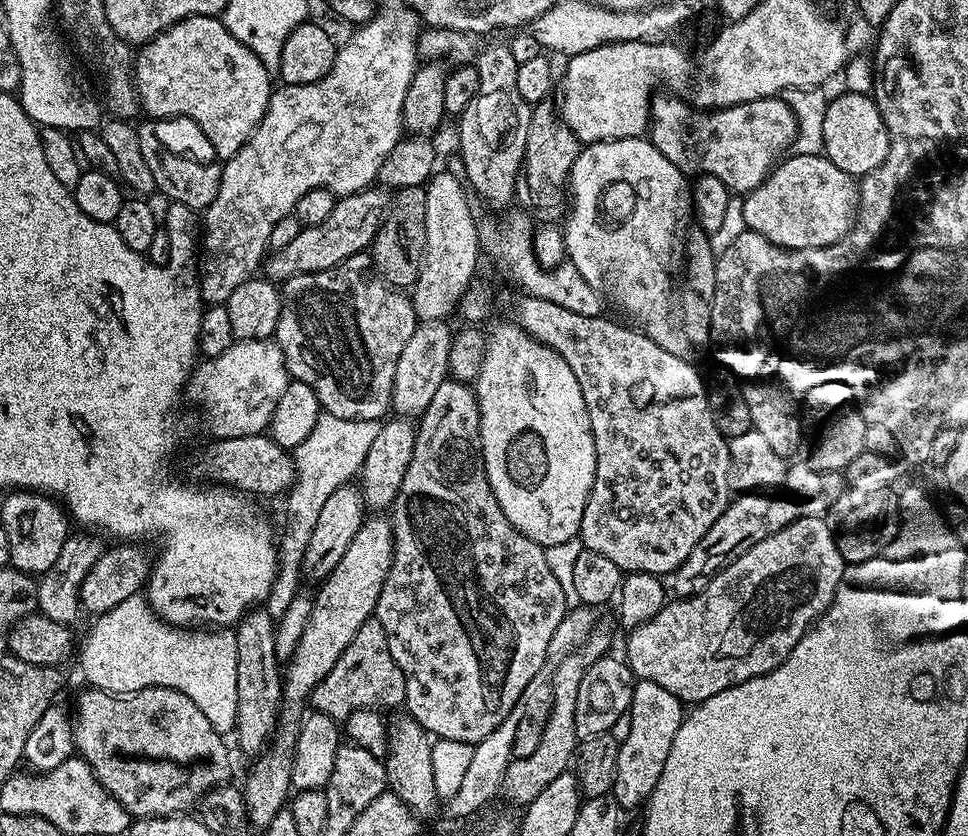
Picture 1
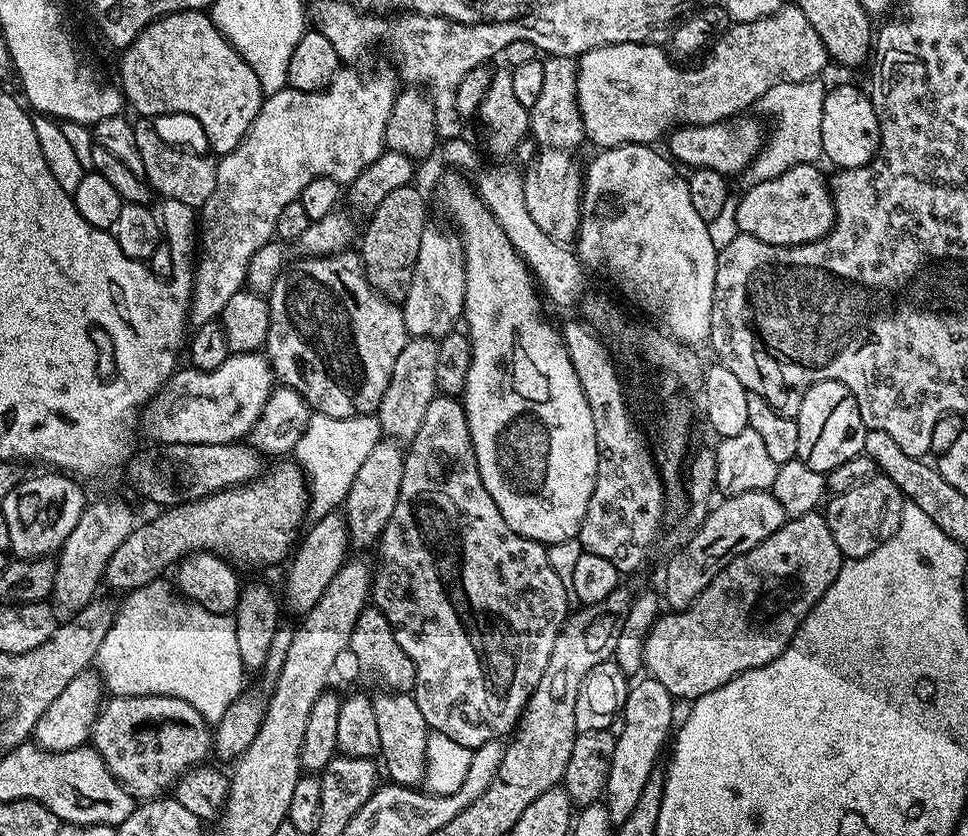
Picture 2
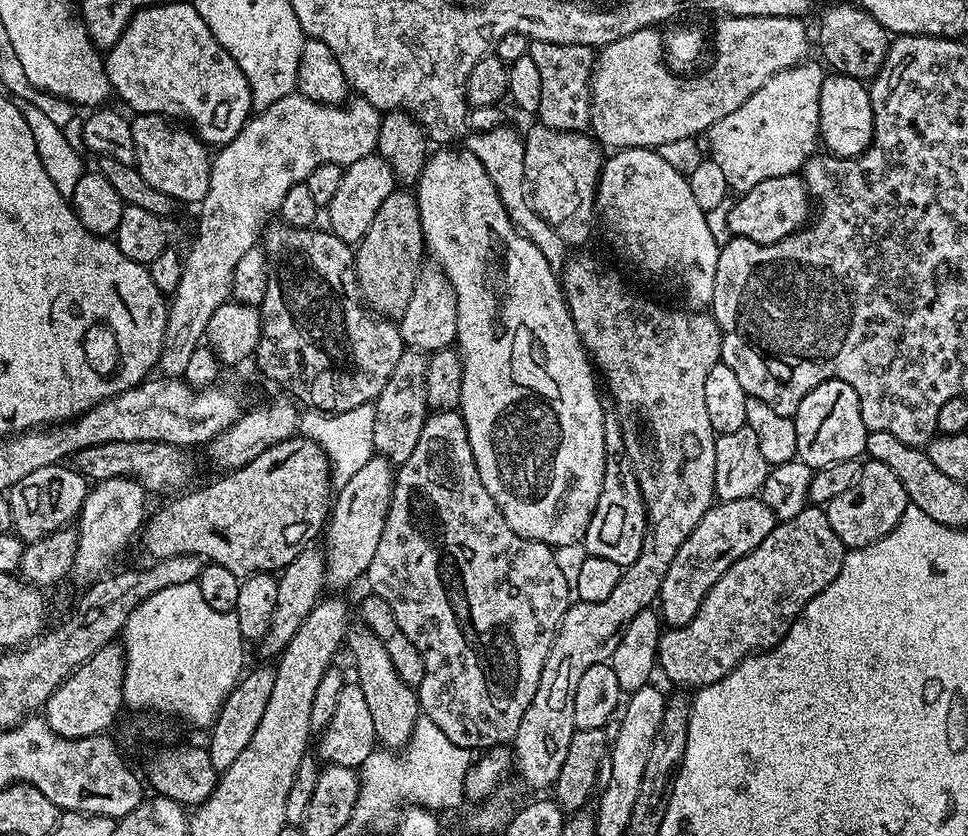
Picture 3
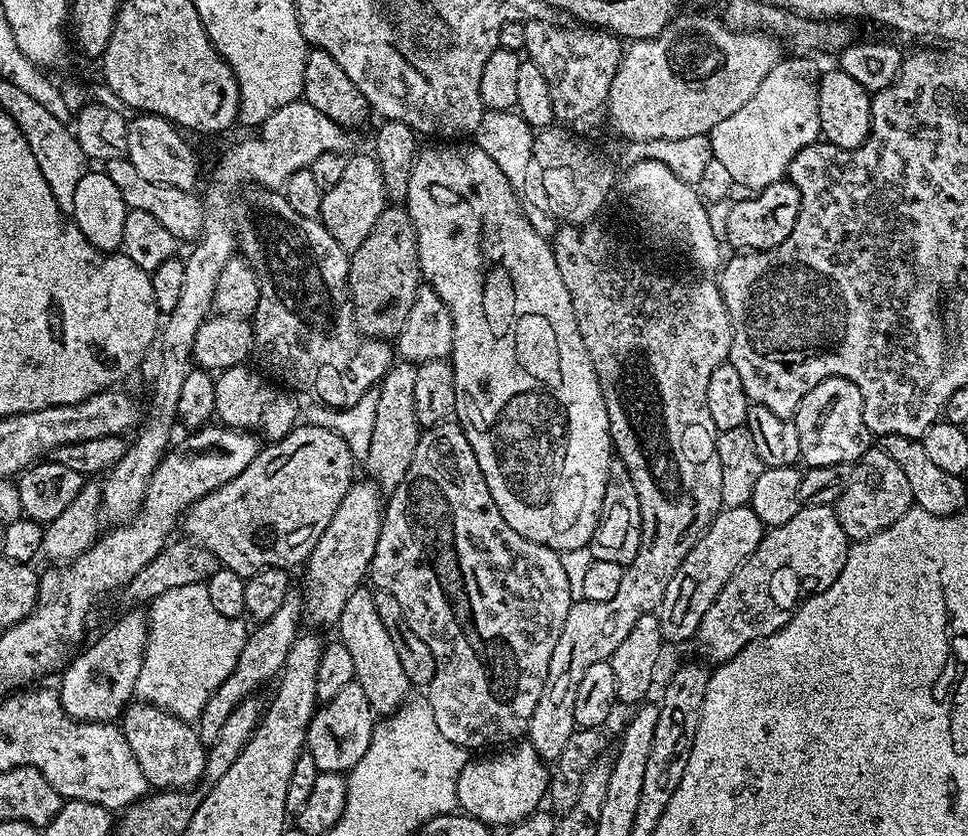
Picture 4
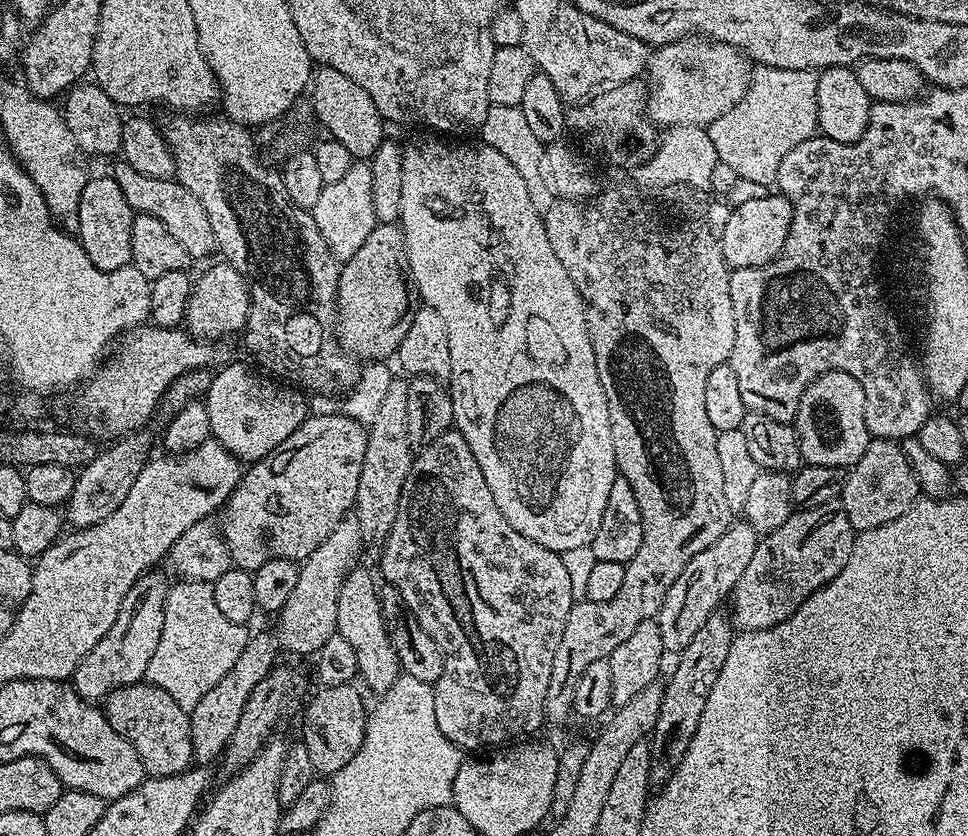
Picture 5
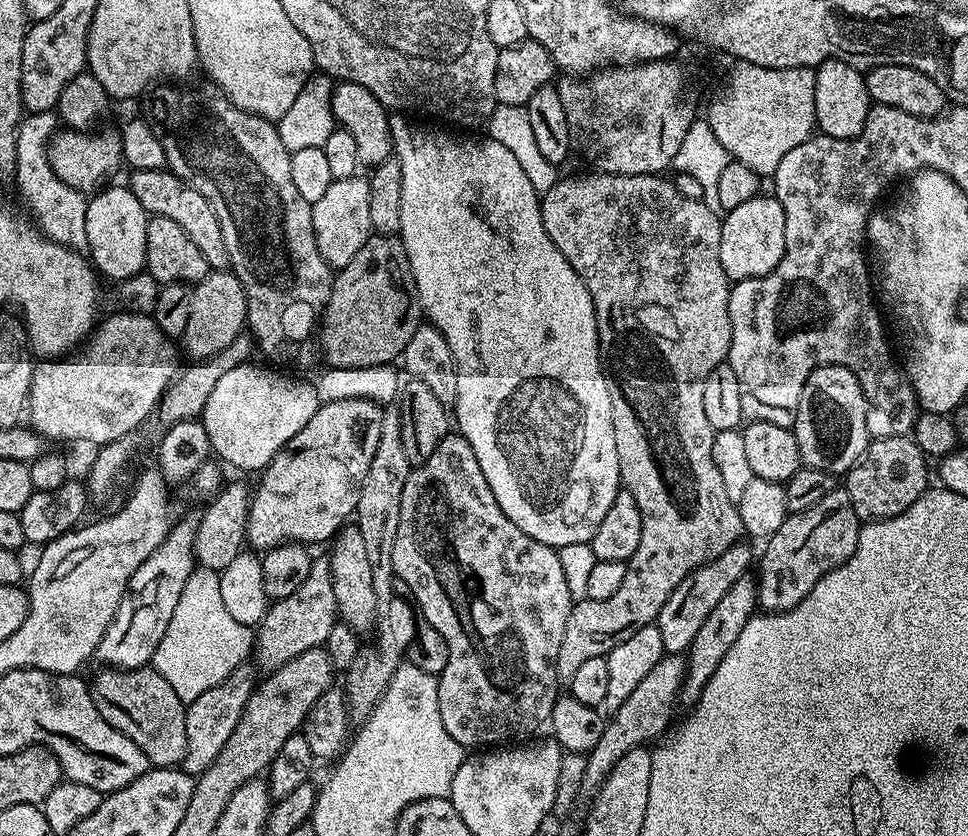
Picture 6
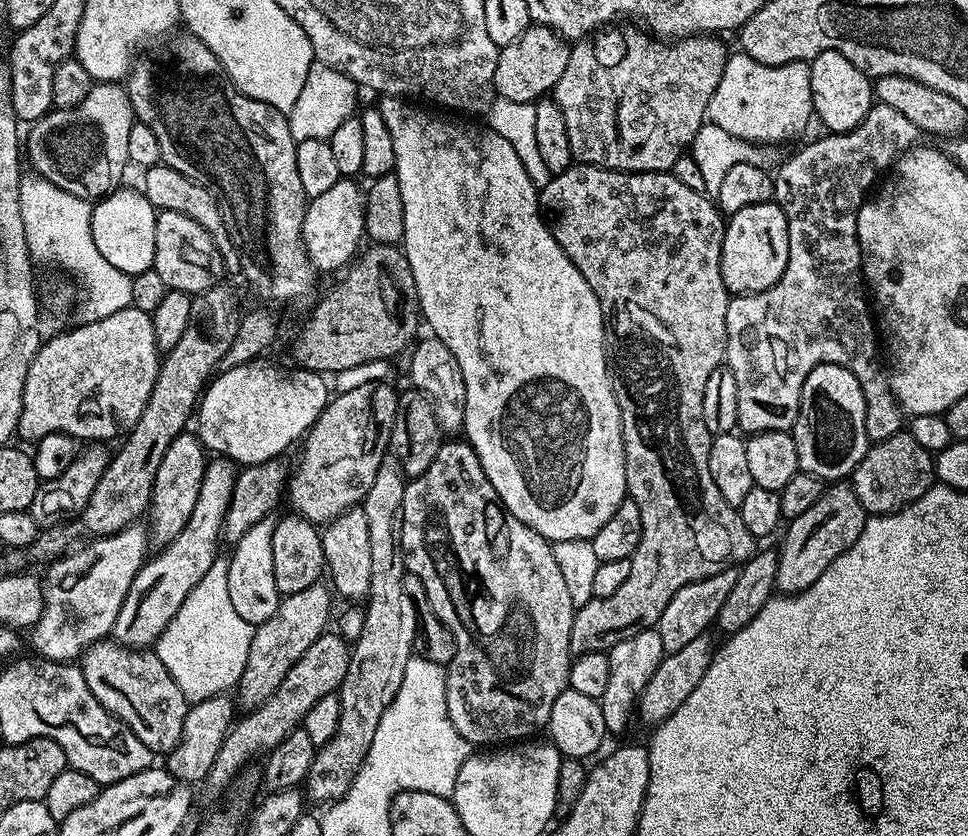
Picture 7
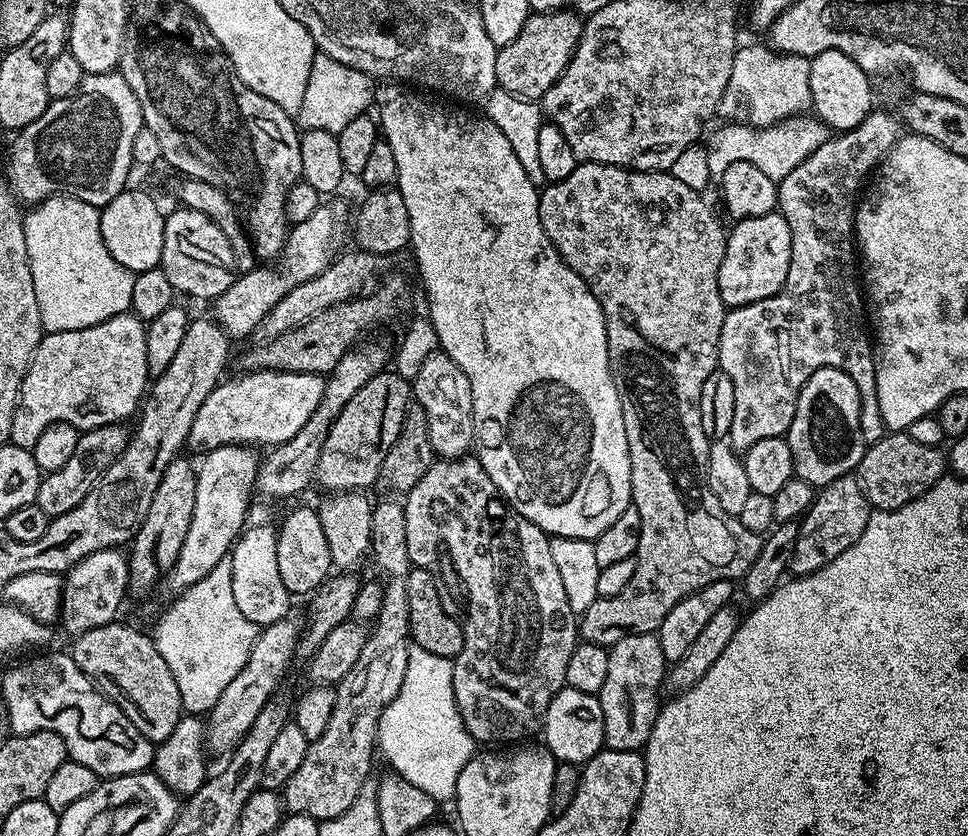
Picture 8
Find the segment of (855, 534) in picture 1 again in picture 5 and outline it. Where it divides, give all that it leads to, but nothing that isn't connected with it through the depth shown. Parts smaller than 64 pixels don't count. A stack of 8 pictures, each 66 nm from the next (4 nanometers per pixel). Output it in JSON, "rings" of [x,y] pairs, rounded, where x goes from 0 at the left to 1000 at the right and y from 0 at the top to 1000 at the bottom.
{"rings":[[[901,524],[890,548],[886,548],[886,553],[875,561],[866,600],[878,620],[878,629],[887,639],[915,629],[915,624],[924,624],[924,620],[932,620],[932,615],[940,610],[950,592],[950,578],[944,572],[944,562],[940,562],[933,535],[925,526]]]}

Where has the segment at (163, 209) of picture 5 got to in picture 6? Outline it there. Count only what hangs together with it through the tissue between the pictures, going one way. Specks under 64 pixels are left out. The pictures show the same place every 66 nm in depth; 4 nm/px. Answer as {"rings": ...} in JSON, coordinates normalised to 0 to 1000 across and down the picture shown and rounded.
{"rings":[[[169,201],[139,203],[135,209],[134,224],[138,237],[147,242],[154,258],[166,258],[184,266],[184,270],[188,270],[188,275],[196,280],[196,289],[200,289],[200,294],[209,299],[209,306],[213,309],[216,322],[231,323],[237,319],[233,289],[229,286],[229,270],[225,270],[225,256],[221,256],[217,242],[213,242],[213,237],[209,237],[209,232],[200,227],[200,222]]]}

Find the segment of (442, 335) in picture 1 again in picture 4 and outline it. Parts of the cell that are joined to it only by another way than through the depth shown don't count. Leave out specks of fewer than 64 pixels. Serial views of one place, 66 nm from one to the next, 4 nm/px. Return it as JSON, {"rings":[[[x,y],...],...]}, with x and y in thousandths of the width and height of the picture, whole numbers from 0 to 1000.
{"rings":[[[425,433],[406,434],[390,461],[390,490],[386,490],[386,519],[382,519],[382,538],[378,554],[387,583],[397,591],[404,591],[413,580],[419,562],[424,562],[428,533],[432,533],[434,528],[436,513],[428,490],[430,441],[431,437]]]}

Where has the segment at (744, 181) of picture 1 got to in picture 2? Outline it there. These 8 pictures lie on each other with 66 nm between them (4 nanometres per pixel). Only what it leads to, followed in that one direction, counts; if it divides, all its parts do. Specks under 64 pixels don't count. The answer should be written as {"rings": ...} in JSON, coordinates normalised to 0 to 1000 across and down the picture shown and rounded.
{"rings":[[[757,141],[742,148],[712,148],[699,151],[689,159],[689,181],[695,193],[704,197],[712,196],[712,202],[732,201],[742,203],[750,213],[756,213],[759,206],[768,207],[777,195],[778,188],[788,176],[791,156],[779,144]]]}

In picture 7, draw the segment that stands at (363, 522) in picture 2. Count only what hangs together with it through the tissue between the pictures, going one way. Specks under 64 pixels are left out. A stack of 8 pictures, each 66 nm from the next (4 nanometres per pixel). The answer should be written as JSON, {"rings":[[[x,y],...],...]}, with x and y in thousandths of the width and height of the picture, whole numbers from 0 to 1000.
{"rings":[[[327,696],[316,706],[308,706],[308,711],[292,714],[287,730],[283,730],[275,744],[263,748],[258,782],[254,782],[250,811],[242,824],[247,846],[249,842],[252,849],[267,848],[279,830],[283,830],[283,825],[287,825],[287,821],[291,821],[291,811],[300,806],[300,797],[304,797],[304,792],[308,792],[308,787],[312,787],[312,782],[316,782],[316,778],[320,778],[320,773],[324,773],[326,764],[340,750],[344,736],[343,718],[345,713],[340,700]]]}

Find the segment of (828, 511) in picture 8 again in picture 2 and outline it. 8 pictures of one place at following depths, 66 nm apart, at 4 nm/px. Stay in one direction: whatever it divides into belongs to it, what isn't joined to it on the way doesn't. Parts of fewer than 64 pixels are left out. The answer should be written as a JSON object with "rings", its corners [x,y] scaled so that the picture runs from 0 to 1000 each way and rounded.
{"rings":[[[846,611],[811,621],[809,629],[800,639],[795,639],[795,644],[791,644],[786,651],[776,656],[774,660],[768,660],[767,664],[759,665],[757,670],[751,671],[742,688],[733,696],[733,701],[729,701],[729,706],[725,706],[725,711],[721,711],[721,715],[715,721],[714,727],[691,731],[689,733],[691,737],[689,734],[683,736],[676,744],[676,749],[669,756],[669,762],[665,764],[665,799],[668,807],[675,813],[684,816],[684,821],[688,821],[688,825],[695,835],[702,836],[704,833],[708,840],[714,840],[723,833],[733,830],[733,825],[742,825],[742,821],[750,821],[750,816],[754,816],[771,801],[800,792],[800,787],[804,787],[804,782],[808,782],[808,778],[812,778],[812,773],[820,763],[824,749],[835,736],[835,731],[851,714],[855,702],[864,695],[868,685],[869,673],[870,666],[866,658],[866,648],[862,648],[862,639],[857,639],[855,627]]]}

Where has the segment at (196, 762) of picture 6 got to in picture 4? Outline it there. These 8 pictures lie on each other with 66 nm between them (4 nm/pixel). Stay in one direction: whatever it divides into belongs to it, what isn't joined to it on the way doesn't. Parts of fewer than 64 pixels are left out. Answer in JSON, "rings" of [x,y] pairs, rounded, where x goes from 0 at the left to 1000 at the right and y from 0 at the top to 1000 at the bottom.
{"rings":[[[302,701],[299,702],[295,715],[291,715],[291,725],[287,725],[285,733],[279,734],[279,739],[268,743],[263,748],[264,752],[261,756],[259,752],[255,757],[250,773],[250,782],[246,782],[246,792],[242,797],[238,811],[233,811],[233,816],[229,816],[229,821],[225,821],[225,825],[221,825],[221,830],[217,830],[217,835],[213,840],[213,849],[209,849],[207,855],[205,874],[207,886],[212,892],[217,892],[223,886],[225,878],[229,878],[229,868],[233,868],[233,859],[238,859],[238,854],[242,849],[242,844],[246,844],[246,840],[250,840],[256,833],[261,831],[265,827],[263,823],[268,818],[275,817],[281,807],[282,812],[286,806],[293,803],[295,782],[300,782],[300,773],[311,755],[310,742],[312,746],[313,737],[314,715],[311,705]]]}

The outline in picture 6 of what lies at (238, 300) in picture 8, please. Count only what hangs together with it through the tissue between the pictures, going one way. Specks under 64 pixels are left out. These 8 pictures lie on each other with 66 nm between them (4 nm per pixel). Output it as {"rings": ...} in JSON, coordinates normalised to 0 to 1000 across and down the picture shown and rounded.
{"rings":[[[369,208],[343,217],[337,231],[322,245],[321,266],[330,301],[347,323],[355,321],[384,280],[381,214],[374,212]]]}

